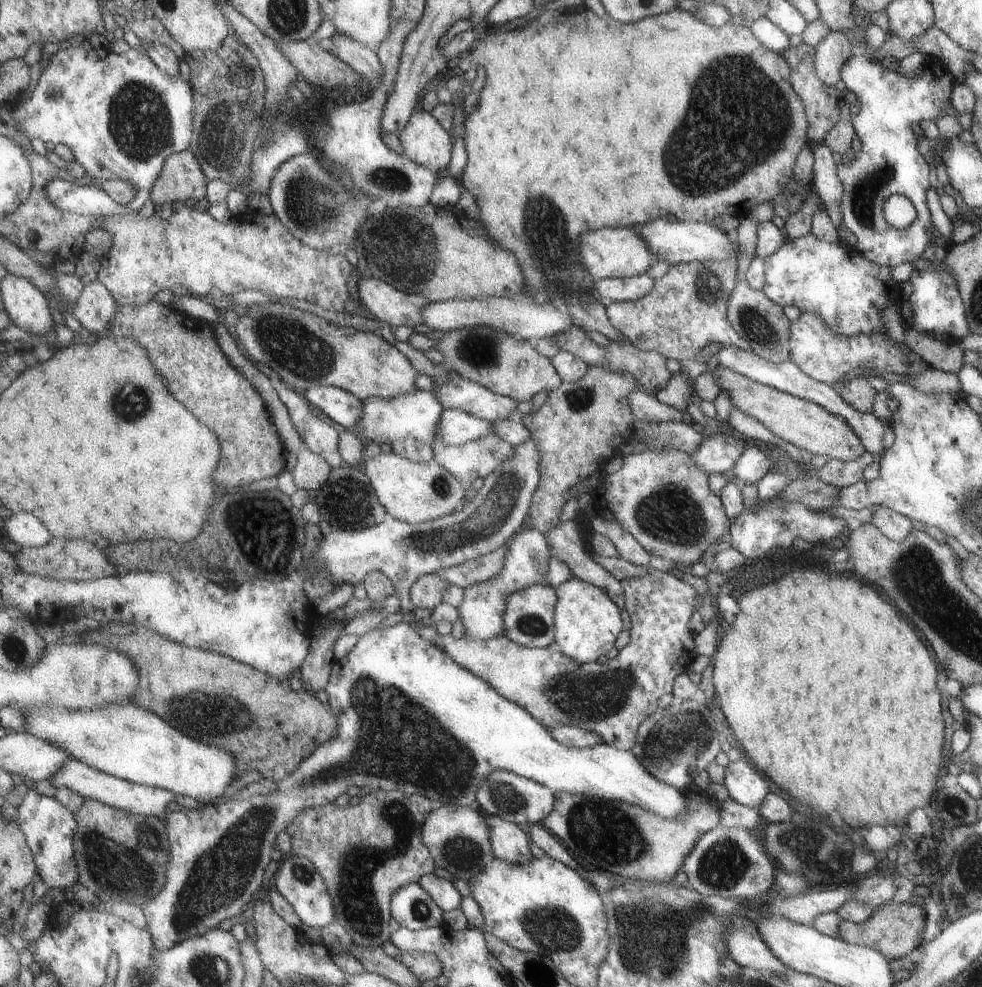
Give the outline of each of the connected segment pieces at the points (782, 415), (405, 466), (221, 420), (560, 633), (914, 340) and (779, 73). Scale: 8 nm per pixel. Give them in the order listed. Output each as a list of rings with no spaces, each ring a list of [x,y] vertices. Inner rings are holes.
[[[713,362],[709,366],[709,374],[713,374],[713,378],[719,380],[725,390],[729,390],[733,408],[759,420],[769,432],[773,432],[781,440],[793,444],[795,448],[799,448],[799,450],[803,448],[803,450],[811,452],[811,456],[825,456],[829,460],[843,460],[843,462],[853,462],[853,460],[861,458],[861,454],[865,452],[863,444],[859,442],[857,434],[847,424],[847,420],[843,420],[837,414],[831,414],[823,406],[795,398],[791,394],[779,392],[779,390],[769,388],[769,386],[757,384],[749,378],[743,378],[735,370],[719,368]]]
[[[381,452],[375,458],[365,456],[365,462],[361,468],[371,478],[373,488],[375,488],[377,496],[381,498],[381,504],[389,510],[389,516],[395,516],[403,522],[409,522],[409,524],[433,522],[437,518],[457,512],[459,508],[465,506],[467,488],[463,486],[463,482],[457,476],[453,476],[435,458],[431,462],[413,462],[395,452],[391,452],[391,454]]]
[[[153,300],[147,306],[121,306],[107,334],[135,340],[149,350],[149,358],[175,398],[219,436],[223,456],[217,474],[213,474],[219,488],[243,490],[253,482],[279,478],[287,470],[289,448],[273,420],[269,402],[249,376],[231,362],[219,342],[215,324],[193,318],[173,304],[165,306]]]
[[[571,578],[569,582],[561,584],[557,588],[557,596],[559,602],[555,614],[555,628],[561,652],[579,660],[581,664],[595,662],[603,654],[607,654],[615,646],[615,640],[625,626],[621,620],[621,606],[617,606],[617,602],[611,600],[605,590],[581,578]]]
[[[907,328],[903,336],[903,344],[911,354],[923,360],[931,370],[943,370],[949,374],[959,374],[959,370],[963,370],[965,346],[961,342],[943,344]]]
[[[555,10],[555,12],[541,12],[541,16],[537,16],[537,18],[533,18],[531,22],[529,22],[529,26],[525,26],[525,28],[517,28],[517,30],[511,30],[511,32],[501,32],[501,30],[497,30],[497,32],[489,32],[489,36],[485,38],[485,40],[479,40],[477,42],[477,46],[467,54],[467,58],[469,58],[469,62],[471,64],[475,64],[481,72],[485,72],[487,74],[487,80],[485,80],[485,86],[483,86],[483,90],[479,92],[479,104],[477,104],[477,112],[473,112],[471,114],[471,118],[465,118],[465,146],[467,146],[467,158],[469,158],[469,164],[467,164],[467,168],[465,168],[465,172],[461,174],[461,178],[459,178],[459,182],[461,182],[461,186],[463,186],[463,190],[469,190],[473,196],[475,196],[475,200],[477,200],[477,204],[479,204],[479,208],[481,208],[481,214],[483,214],[483,224],[485,224],[485,228],[487,228],[487,232],[491,234],[491,238],[495,240],[495,242],[499,242],[501,244],[501,248],[507,248],[507,250],[513,250],[517,256],[519,256],[519,262],[521,262],[521,266],[523,266],[523,270],[525,270],[525,274],[527,274],[527,284],[529,284],[529,294],[525,294],[525,296],[537,296],[537,292],[539,290],[551,290],[551,298],[553,300],[559,300],[559,298],[563,298],[563,296],[559,296],[555,290],[559,290],[557,286],[567,286],[567,288],[571,288],[571,290],[589,290],[589,292],[593,292],[593,284],[587,284],[587,270],[585,270],[585,266],[581,264],[581,244],[577,244],[579,242],[579,234],[583,232],[583,230],[589,230],[589,228],[603,228],[605,230],[605,226],[607,228],[633,228],[633,226],[643,226],[643,224],[647,224],[649,220],[653,220],[653,218],[659,218],[659,216],[669,216],[669,214],[675,214],[677,218],[679,218],[679,222],[701,222],[701,224],[709,224],[709,222],[713,222],[715,218],[721,218],[721,216],[735,216],[735,218],[739,218],[739,216],[743,216],[745,212],[749,212],[753,206],[759,206],[759,204],[765,204],[765,202],[773,202],[775,200],[775,196],[781,192],[781,188],[793,178],[793,172],[791,172],[791,168],[793,168],[793,162],[795,162],[795,156],[799,154],[799,150],[807,144],[807,118],[805,118],[805,110],[803,110],[803,102],[799,100],[799,96],[793,92],[793,88],[791,88],[791,84],[789,84],[789,66],[787,66],[787,62],[785,62],[785,58],[781,56],[781,54],[777,54],[777,52],[771,52],[771,50],[765,50],[759,42],[757,42],[757,38],[753,36],[753,32],[749,30],[749,28],[743,28],[743,26],[737,26],[737,24],[733,24],[733,22],[729,22],[729,24],[725,24],[725,26],[721,26],[721,28],[715,28],[715,26],[709,26],[709,24],[705,24],[705,22],[701,22],[695,14],[691,14],[691,12],[685,12],[685,10],[673,10],[673,12],[667,12],[667,14],[661,14],[661,16],[653,16],[653,18],[645,18],[645,20],[641,20],[641,22],[635,22],[635,24],[623,24],[623,22],[617,22],[617,20],[613,20],[609,14],[605,16],[605,18],[601,18],[601,16],[597,16],[593,10],[581,10],[581,12],[561,12],[561,10]],[[653,90],[655,90],[655,116],[667,116],[667,118],[653,118]],[[603,170],[607,170],[607,172],[611,172],[613,174],[613,178],[617,180],[617,184],[615,182],[611,182],[611,184],[605,184],[603,180]]]

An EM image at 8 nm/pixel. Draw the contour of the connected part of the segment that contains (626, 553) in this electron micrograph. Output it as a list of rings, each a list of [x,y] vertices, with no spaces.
[[[593,516],[589,520],[589,524],[591,524],[591,530],[595,534],[607,536],[615,544],[615,548],[619,552],[619,558],[625,558],[625,560],[629,560],[629,562],[633,562],[637,566],[649,566],[651,552],[633,534],[623,530],[621,524],[617,524],[615,520],[607,522],[607,520],[597,518],[597,516]]]

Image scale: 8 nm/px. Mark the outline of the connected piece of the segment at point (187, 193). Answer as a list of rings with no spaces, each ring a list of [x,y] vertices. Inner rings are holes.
[[[185,150],[165,162],[163,174],[153,186],[151,198],[155,204],[171,202],[173,206],[181,206],[187,200],[199,202],[207,198],[207,190],[209,178],[201,166],[201,160],[193,150]]]

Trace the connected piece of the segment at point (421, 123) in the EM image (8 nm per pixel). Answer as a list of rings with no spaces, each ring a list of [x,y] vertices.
[[[417,112],[399,134],[405,156],[435,172],[447,170],[453,152],[453,140],[443,124],[431,112]]]

